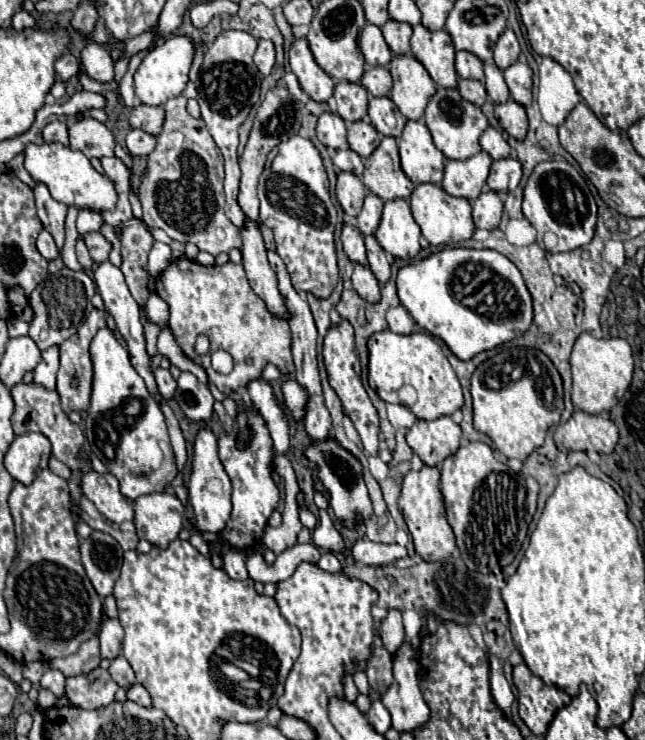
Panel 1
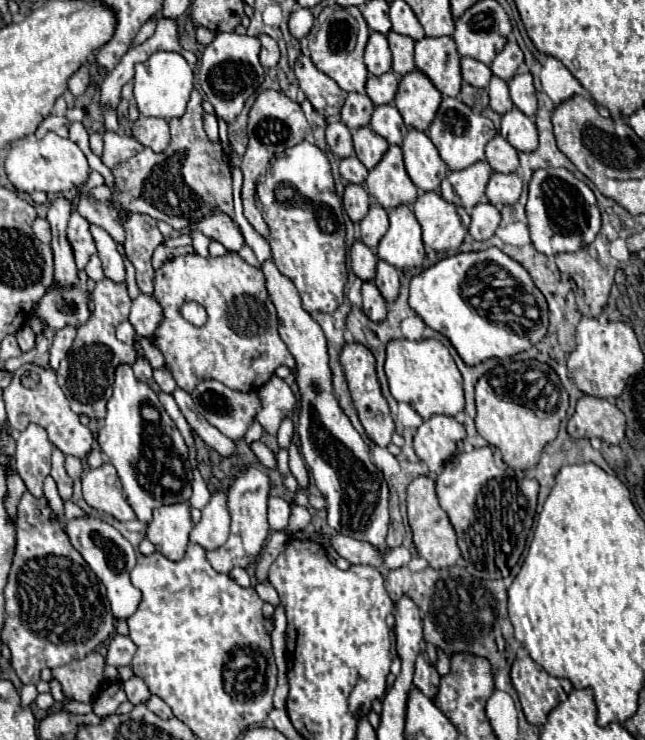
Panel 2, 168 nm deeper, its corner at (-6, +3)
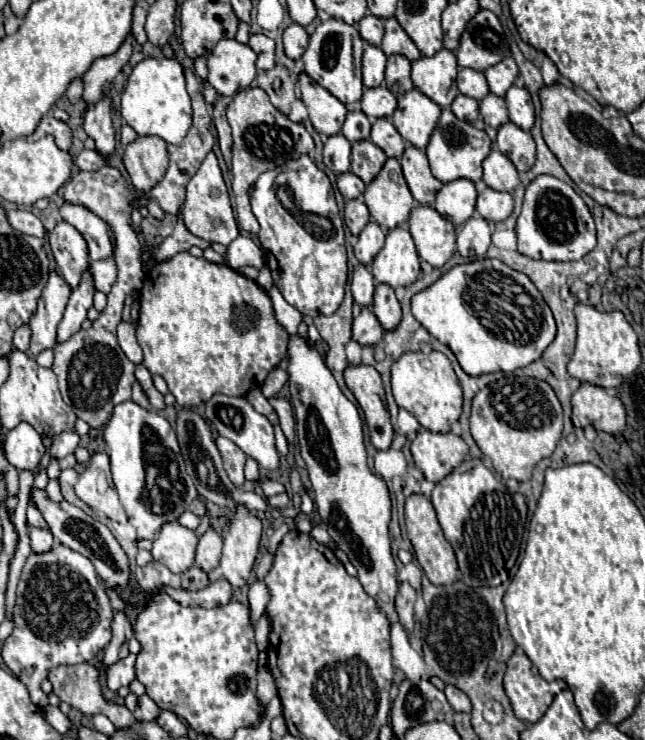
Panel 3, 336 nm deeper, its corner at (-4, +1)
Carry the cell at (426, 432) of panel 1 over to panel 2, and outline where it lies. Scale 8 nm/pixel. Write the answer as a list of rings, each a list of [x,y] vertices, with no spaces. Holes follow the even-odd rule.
[[[434,415],[424,421],[414,435],[414,451],[430,469],[438,475],[444,469],[444,463],[464,451],[466,429],[454,417]]]

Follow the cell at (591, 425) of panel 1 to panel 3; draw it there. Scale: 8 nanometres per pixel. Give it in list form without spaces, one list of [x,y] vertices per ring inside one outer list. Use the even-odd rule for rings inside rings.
[[[582,383],[572,395],[572,423],[578,429],[592,425],[596,431],[616,435],[624,431],[624,405],[606,389]]]

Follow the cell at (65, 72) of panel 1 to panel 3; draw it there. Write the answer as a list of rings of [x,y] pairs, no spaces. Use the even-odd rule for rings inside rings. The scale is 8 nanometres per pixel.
[[[78,77],[78,79],[74,79],[74,81],[68,85],[66,97],[70,99],[70,103],[78,103],[78,101],[82,99],[82,87],[84,87],[84,83],[82,83],[82,79],[80,79],[80,77]]]

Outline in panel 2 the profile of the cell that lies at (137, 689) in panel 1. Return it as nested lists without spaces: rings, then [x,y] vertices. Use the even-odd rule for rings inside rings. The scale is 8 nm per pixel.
[[[152,695],[150,701],[148,701],[146,705],[148,705],[148,709],[150,709],[152,713],[156,713],[156,715],[162,717],[162,719],[170,719],[170,717],[174,717],[172,709],[170,709],[170,707],[160,699],[160,697],[156,697],[156,695]]]

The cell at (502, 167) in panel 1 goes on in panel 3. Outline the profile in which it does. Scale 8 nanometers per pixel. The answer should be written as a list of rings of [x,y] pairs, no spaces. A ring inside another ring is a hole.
[[[478,185],[478,201],[476,201],[476,211],[492,221],[504,221],[514,207],[514,197],[508,191],[496,191],[488,185]]]

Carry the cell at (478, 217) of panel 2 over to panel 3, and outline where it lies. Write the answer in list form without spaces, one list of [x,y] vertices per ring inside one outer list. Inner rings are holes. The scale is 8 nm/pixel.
[[[474,215],[460,227],[456,247],[462,257],[482,259],[490,247],[490,235],[492,231],[490,231],[488,221],[480,215]]]

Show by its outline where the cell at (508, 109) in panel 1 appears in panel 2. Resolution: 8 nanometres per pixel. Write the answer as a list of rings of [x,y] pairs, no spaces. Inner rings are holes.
[[[518,109],[508,111],[502,117],[502,129],[500,135],[516,149],[522,153],[532,153],[538,147],[538,133],[536,125],[532,123],[530,117],[520,113]]]

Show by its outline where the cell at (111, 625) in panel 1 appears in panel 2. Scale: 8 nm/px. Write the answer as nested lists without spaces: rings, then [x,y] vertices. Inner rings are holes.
[[[114,635],[110,645],[108,645],[108,655],[106,655],[106,663],[114,665],[114,667],[124,667],[130,665],[132,657],[136,653],[136,645],[130,637],[124,635]]]

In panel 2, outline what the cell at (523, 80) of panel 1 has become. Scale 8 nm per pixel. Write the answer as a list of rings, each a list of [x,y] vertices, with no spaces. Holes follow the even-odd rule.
[[[524,73],[524,75],[516,75],[510,83],[510,99],[514,103],[516,109],[520,109],[522,113],[526,113],[528,117],[532,117],[536,113],[536,93],[534,93],[534,85],[532,85],[532,75]]]

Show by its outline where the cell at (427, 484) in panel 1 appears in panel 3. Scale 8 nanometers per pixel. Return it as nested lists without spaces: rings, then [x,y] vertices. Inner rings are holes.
[[[412,493],[406,499],[406,509],[404,509],[404,517],[406,517],[406,533],[412,541],[414,553],[418,563],[422,565],[426,577],[436,583],[436,585],[448,585],[454,583],[458,579],[458,563],[456,563],[456,555],[452,545],[448,543],[448,539],[444,537],[444,531],[438,523],[436,511],[432,507],[432,501],[428,497],[424,497],[422,493]]]

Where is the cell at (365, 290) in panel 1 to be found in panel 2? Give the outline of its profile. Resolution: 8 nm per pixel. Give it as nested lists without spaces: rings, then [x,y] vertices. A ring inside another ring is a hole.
[[[374,283],[362,285],[362,301],[364,301],[362,311],[366,313],[366,317],[370,317],[372,321],[384,321],[386,319],[386,301]]]

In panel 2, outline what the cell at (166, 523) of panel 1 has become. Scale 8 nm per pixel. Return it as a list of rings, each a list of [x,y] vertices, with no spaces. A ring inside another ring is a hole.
[[[176,503],[154,509],[154,519],[148,525],[146,537],[166,559],[180,561],[186,553],[190,531],[190,507],[186,503]]]

